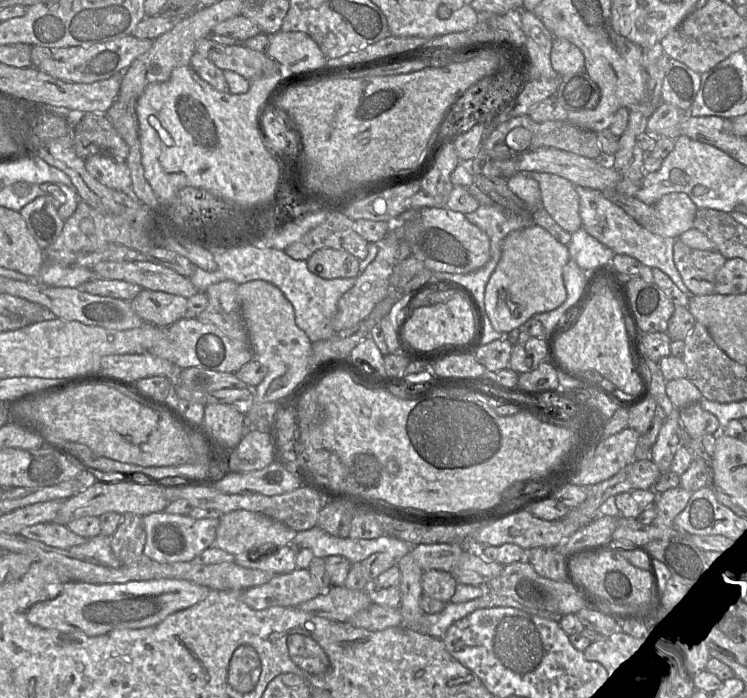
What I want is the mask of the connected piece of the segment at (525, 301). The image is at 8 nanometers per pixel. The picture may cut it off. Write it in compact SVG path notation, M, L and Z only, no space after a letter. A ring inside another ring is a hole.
M536 224L510 232L503 240L501 258L485 288L485 310L493 328L508 334L534 315L561 306L567 298L563 269L569 260L568 246Z

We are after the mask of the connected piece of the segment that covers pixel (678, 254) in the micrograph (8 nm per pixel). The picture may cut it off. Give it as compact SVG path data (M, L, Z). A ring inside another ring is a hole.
M676 239L673 260L684 284L693 295L714 293L718 270L727 259L718 251L693 249Z

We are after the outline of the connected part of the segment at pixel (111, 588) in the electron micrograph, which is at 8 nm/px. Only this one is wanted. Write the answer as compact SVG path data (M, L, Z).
M152 579L125 583L90 584L68 581L49 592L49 597L30 606L27 620L45 629L81 631L94 637L115 629L154 626L167 616L204 600L210 588L183 579Z

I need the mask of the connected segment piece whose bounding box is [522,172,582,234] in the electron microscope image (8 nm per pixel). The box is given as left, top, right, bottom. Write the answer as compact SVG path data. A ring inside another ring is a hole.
M522 173L539 183L542 206L560 227L571 234L582 227L579 196L572 182L551 173Z

